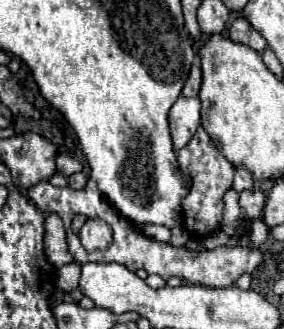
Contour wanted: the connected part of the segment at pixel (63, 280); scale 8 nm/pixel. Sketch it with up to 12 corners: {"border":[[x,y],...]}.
{"border":[[73,261],[59,269],[57,287],[77,289],[81,265]]}

